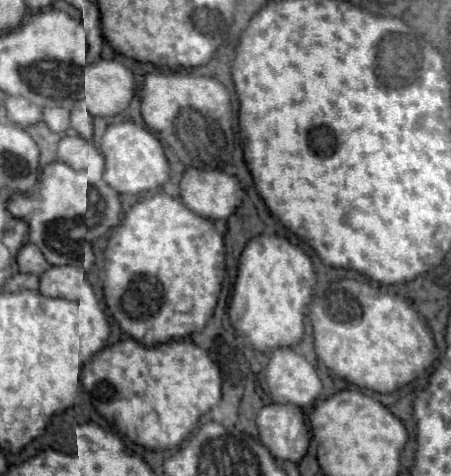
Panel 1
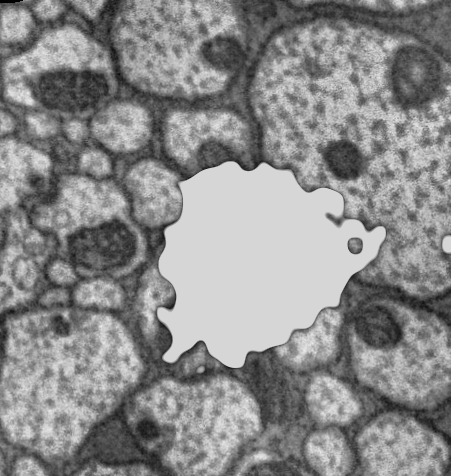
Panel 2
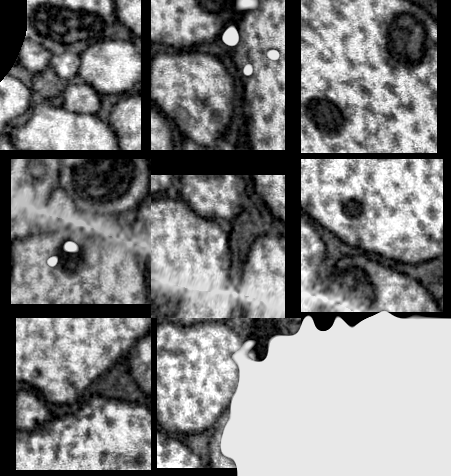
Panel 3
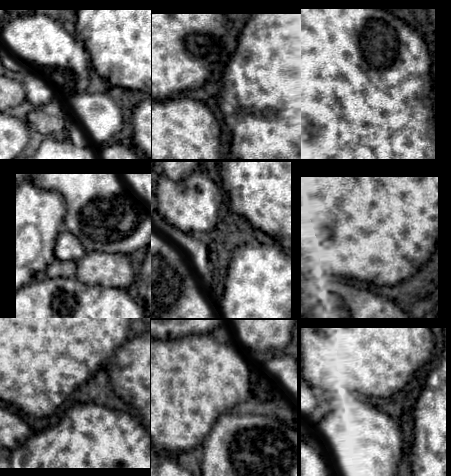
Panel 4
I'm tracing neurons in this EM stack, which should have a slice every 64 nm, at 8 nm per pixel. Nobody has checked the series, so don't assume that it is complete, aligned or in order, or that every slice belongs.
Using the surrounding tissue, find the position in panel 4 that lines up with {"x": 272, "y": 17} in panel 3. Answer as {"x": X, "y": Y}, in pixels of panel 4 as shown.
{"x": 260, "y": 59}

